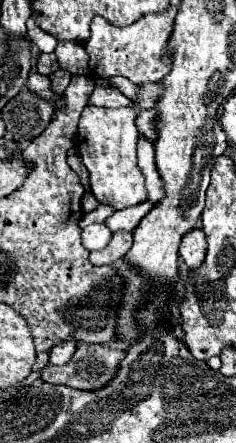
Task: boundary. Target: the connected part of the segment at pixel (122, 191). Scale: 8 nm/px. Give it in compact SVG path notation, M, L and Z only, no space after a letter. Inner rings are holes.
M139 84L139 96L133 106L127 108L97 108L87 106L81 114L79 132L77 132L77 148L83 152L83 164L91 174L91 190L97 202L107 204L115 210L123 210L129 206L137 206L147 200L145 196L145 178L137 168L137 134L135 134L135 118L137 112L155 108L157 96L161 96L161 84Z

